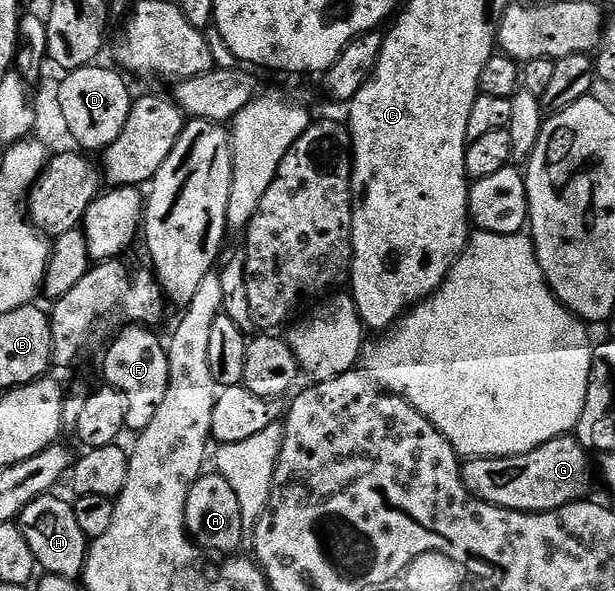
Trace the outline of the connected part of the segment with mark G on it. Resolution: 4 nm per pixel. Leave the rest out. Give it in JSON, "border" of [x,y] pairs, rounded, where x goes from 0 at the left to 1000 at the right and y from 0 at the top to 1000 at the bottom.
{"border":[[[930,734],[912,736],[849,770],[821,777],[756,777],[750,805],[756,826],[776,844],[826,865],[906,865],[930,851],[946,849],[964,824],[959,765]]]}

